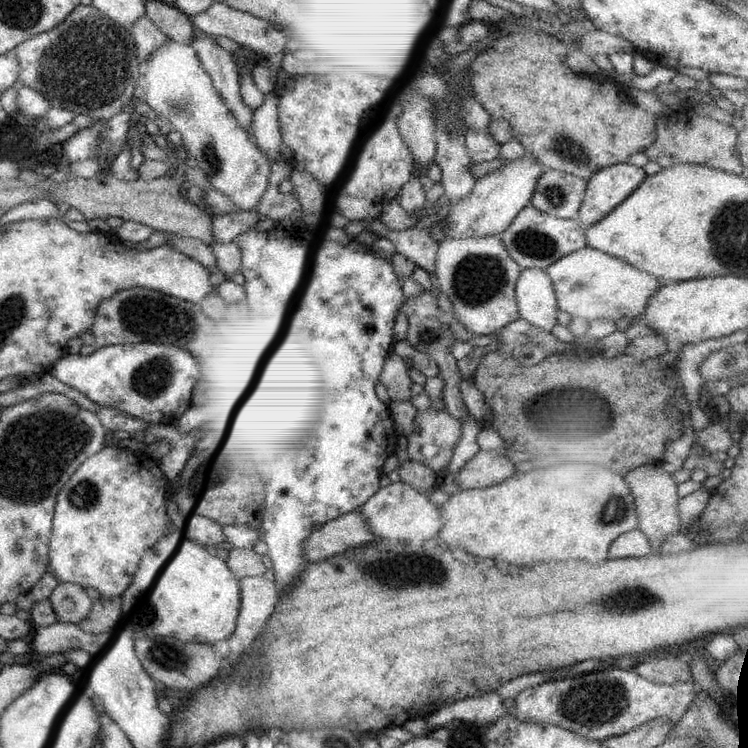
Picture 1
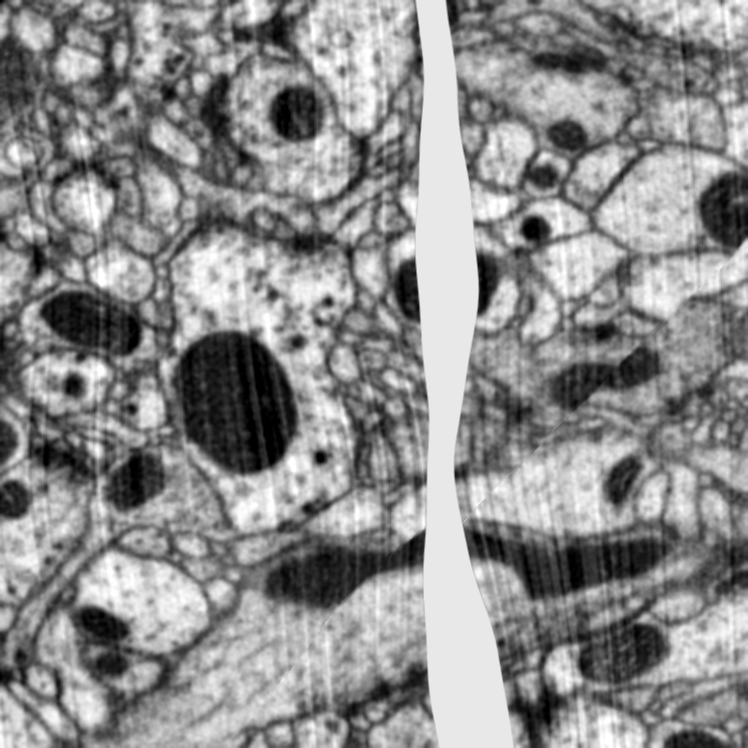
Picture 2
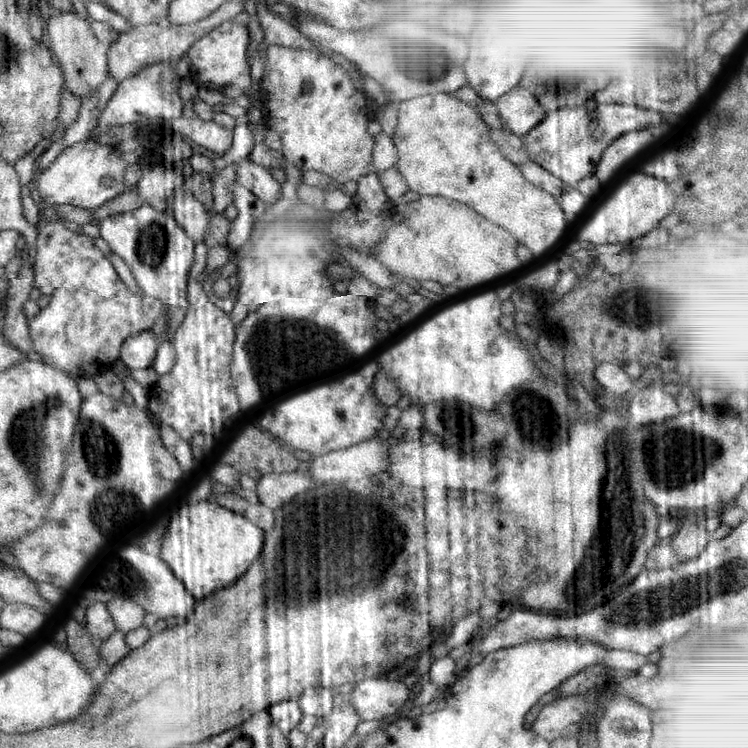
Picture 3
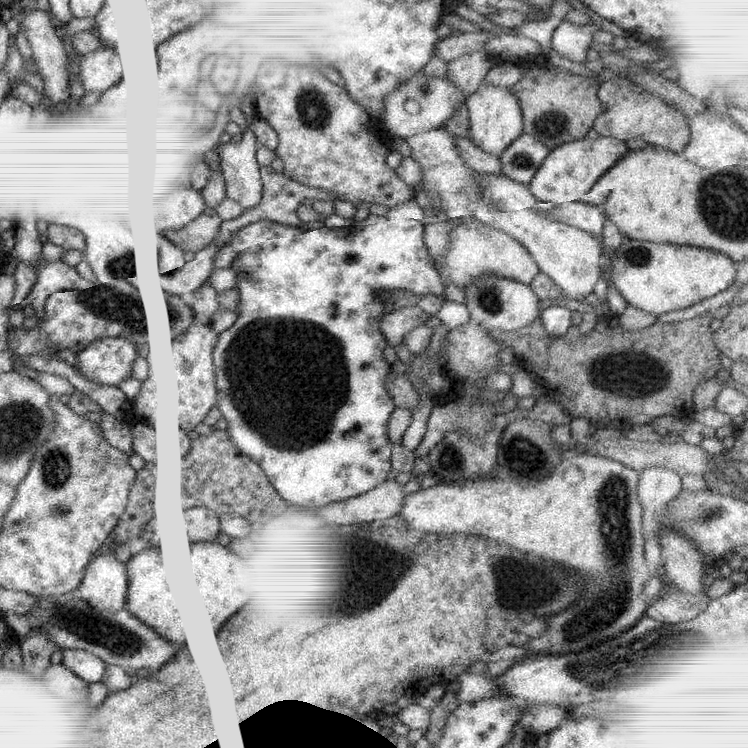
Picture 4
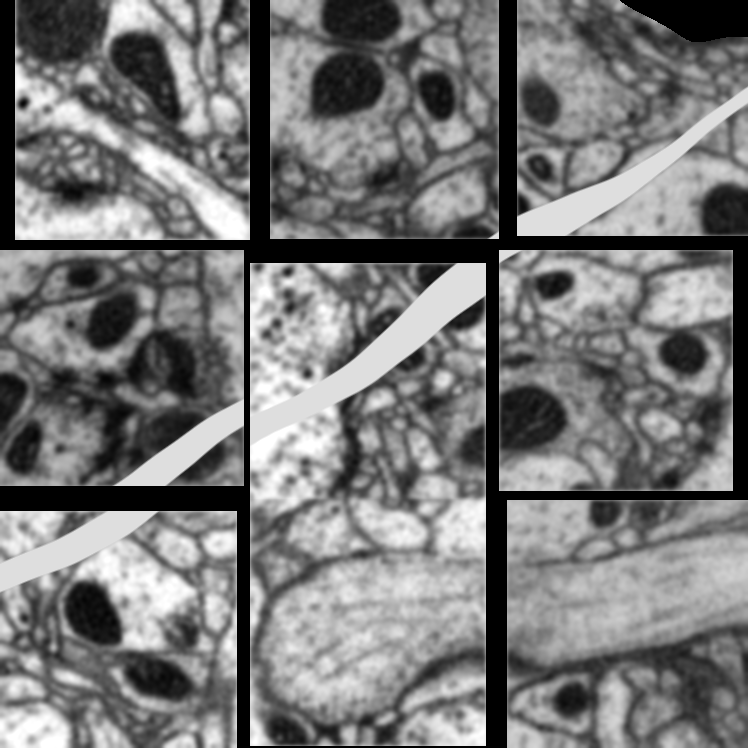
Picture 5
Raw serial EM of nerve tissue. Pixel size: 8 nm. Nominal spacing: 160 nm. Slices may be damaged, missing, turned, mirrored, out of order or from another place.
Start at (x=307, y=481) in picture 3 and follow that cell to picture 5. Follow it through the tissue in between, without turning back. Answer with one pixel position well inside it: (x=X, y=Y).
(x=321, y=529)

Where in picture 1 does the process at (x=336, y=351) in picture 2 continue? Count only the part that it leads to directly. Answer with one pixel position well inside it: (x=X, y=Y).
(x=395, y=377)

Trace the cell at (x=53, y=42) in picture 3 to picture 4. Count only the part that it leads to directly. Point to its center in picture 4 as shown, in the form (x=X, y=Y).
(x=49, y=50)

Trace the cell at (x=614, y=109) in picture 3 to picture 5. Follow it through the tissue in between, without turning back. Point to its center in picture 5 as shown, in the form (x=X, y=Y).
(x=590, y=163)

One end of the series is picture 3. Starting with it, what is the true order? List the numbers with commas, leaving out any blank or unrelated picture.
3, 4, 2, 1, 5

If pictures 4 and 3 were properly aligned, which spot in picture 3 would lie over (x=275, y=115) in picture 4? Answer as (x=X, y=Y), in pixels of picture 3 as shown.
(x=273, y=90)

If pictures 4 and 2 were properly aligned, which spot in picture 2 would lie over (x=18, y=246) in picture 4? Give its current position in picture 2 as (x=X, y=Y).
(x=18, y=255)

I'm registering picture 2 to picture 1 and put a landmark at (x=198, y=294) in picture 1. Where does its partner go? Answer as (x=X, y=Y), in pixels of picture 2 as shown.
(x=126, y=292)

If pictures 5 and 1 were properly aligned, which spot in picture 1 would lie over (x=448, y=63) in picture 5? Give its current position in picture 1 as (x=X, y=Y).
(x=455, y=91)

